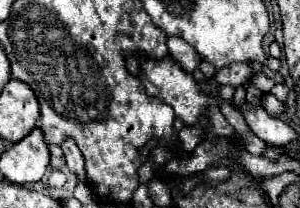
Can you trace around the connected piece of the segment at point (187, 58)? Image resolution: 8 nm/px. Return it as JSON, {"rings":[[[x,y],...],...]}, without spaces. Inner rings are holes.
{"rings":[[[169,37],[167,45],[169,45],[171,57],[179,63],[179,67],[181,67],[183,71],[193,73],[193,71],[197,69],[197,65],[199,65],[201,59],[199,59],[199,55],[195,53],[195,49],[193,49],[191,45],[187,45],[187,41],[183,41],[183,39],[179,39],[179,37]]]}

